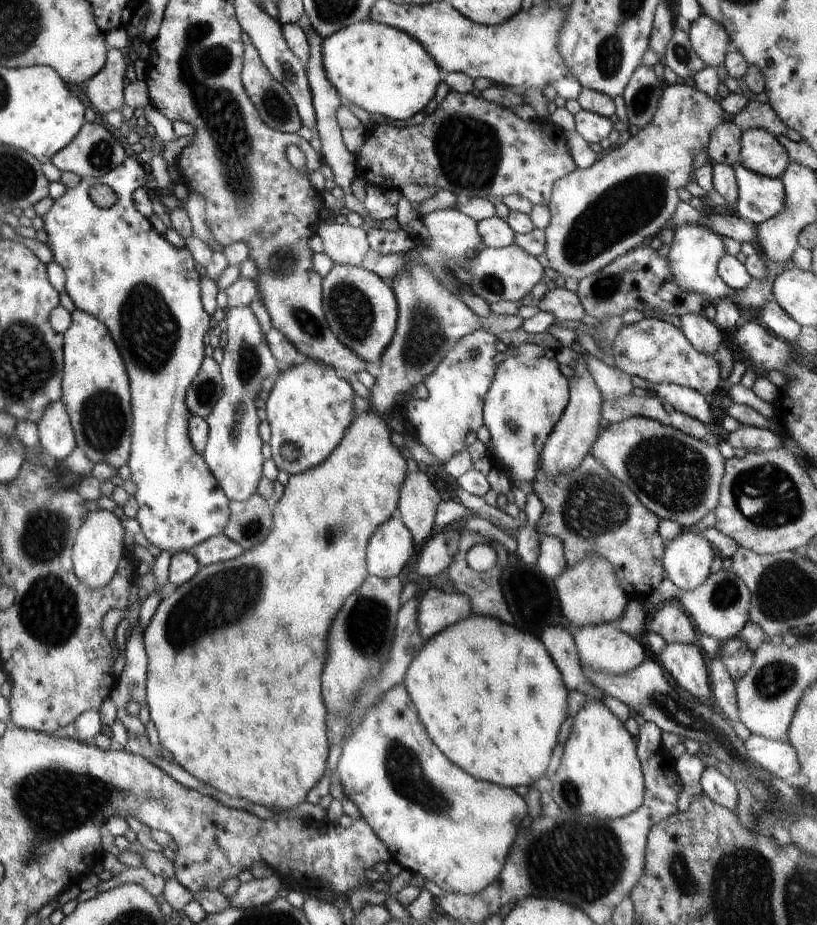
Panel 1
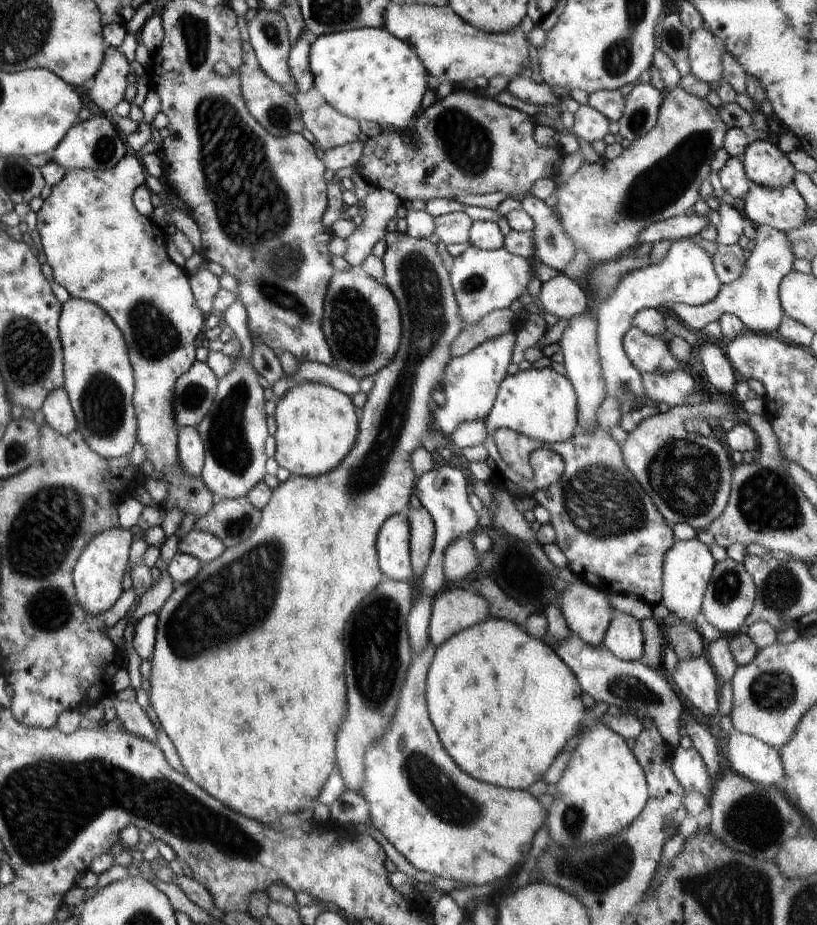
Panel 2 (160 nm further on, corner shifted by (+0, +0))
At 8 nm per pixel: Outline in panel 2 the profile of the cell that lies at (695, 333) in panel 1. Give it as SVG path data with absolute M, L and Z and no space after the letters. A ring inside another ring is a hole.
M707 337L700 346L700 360L704 366L704 372L708 376L708 382L722 394L733 396L739 377L732 370L730 361L721 352L717 342L709 340Z

